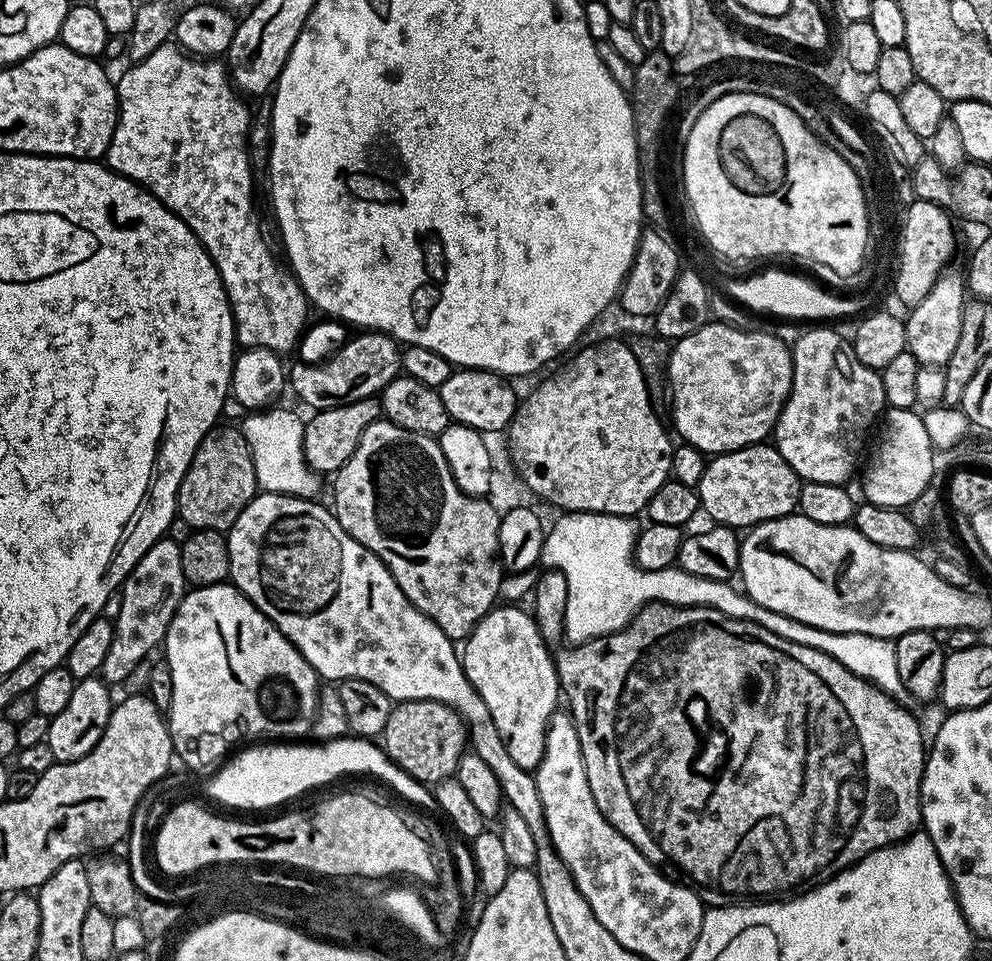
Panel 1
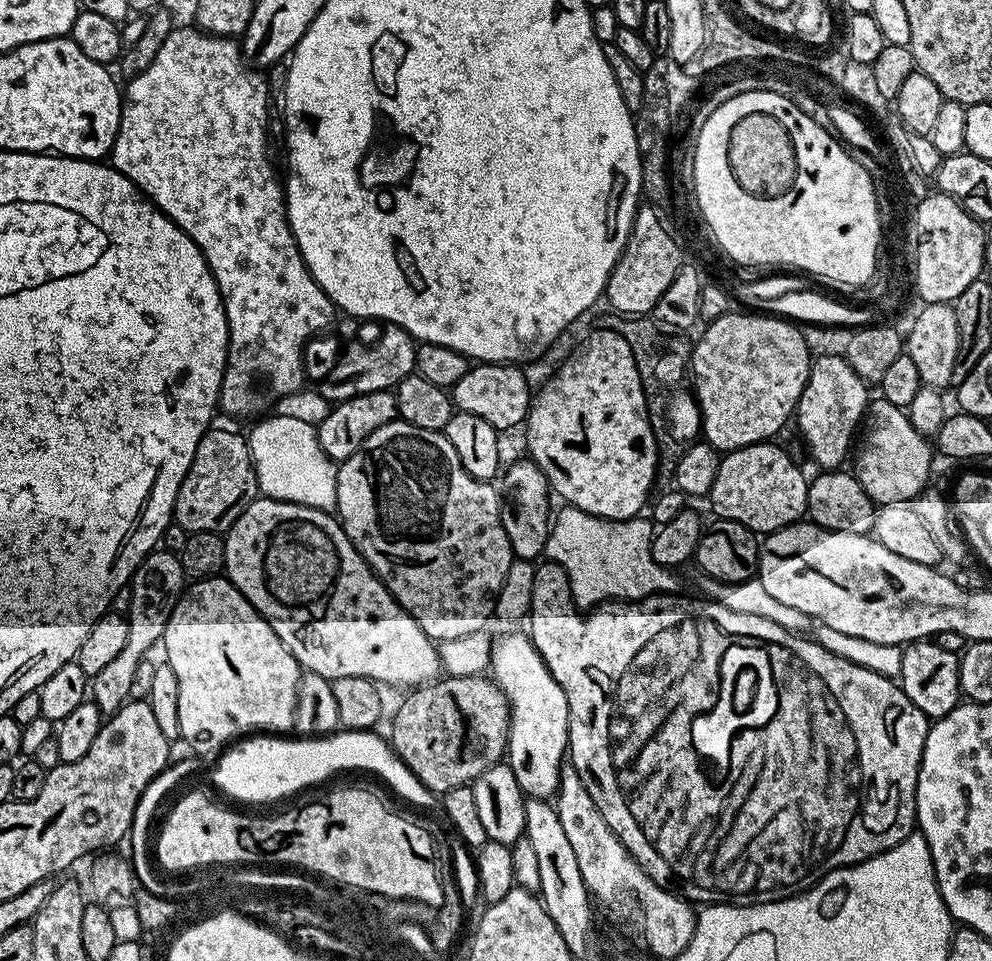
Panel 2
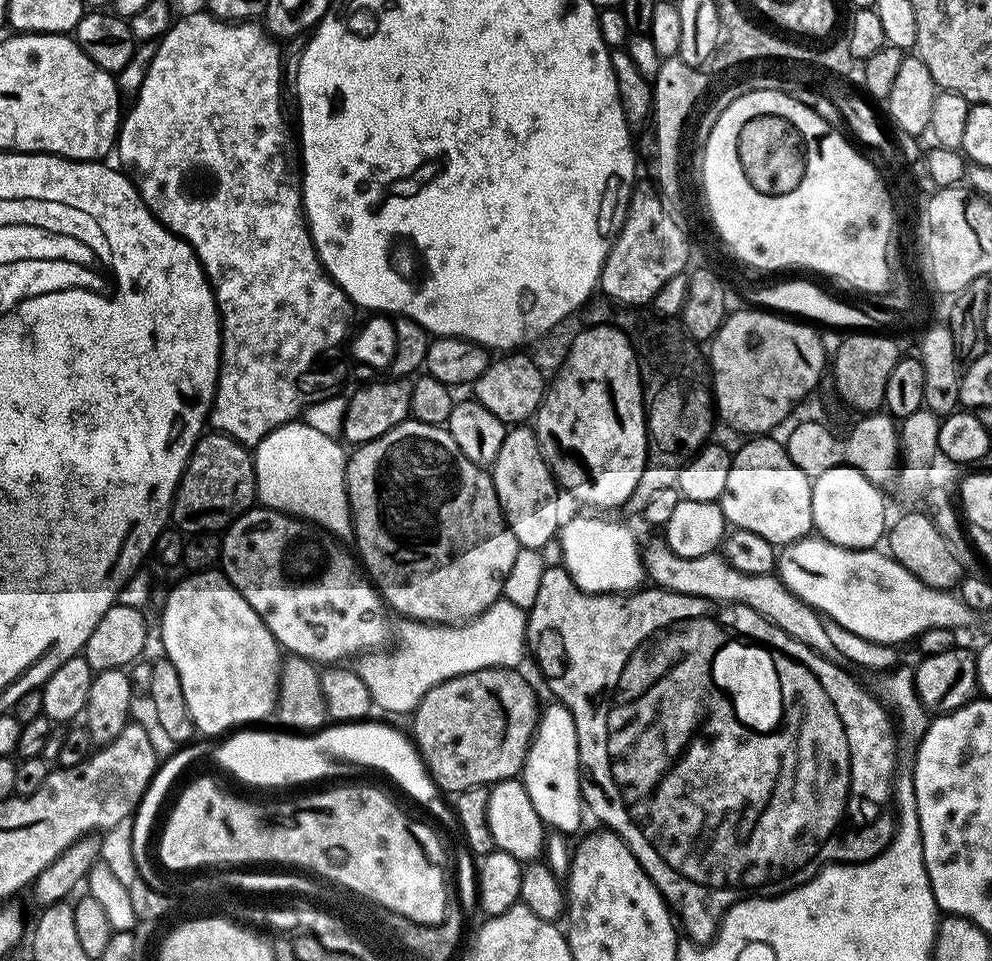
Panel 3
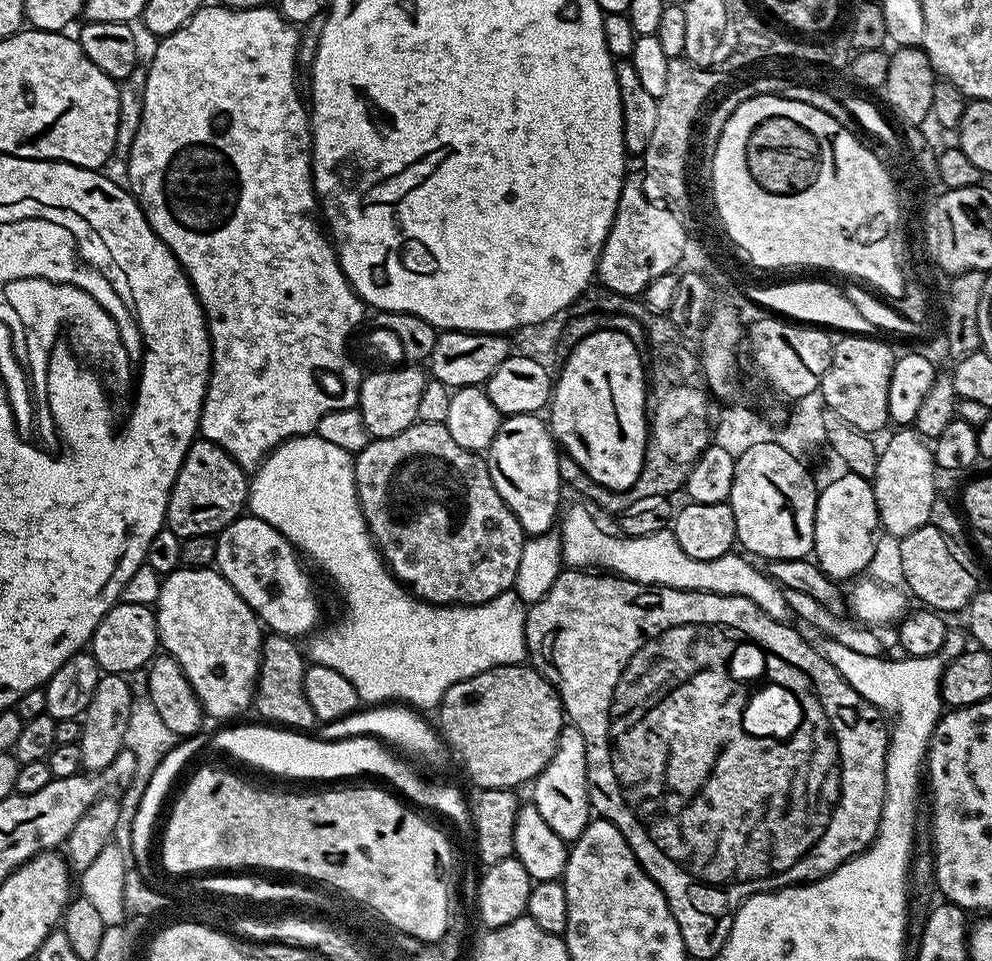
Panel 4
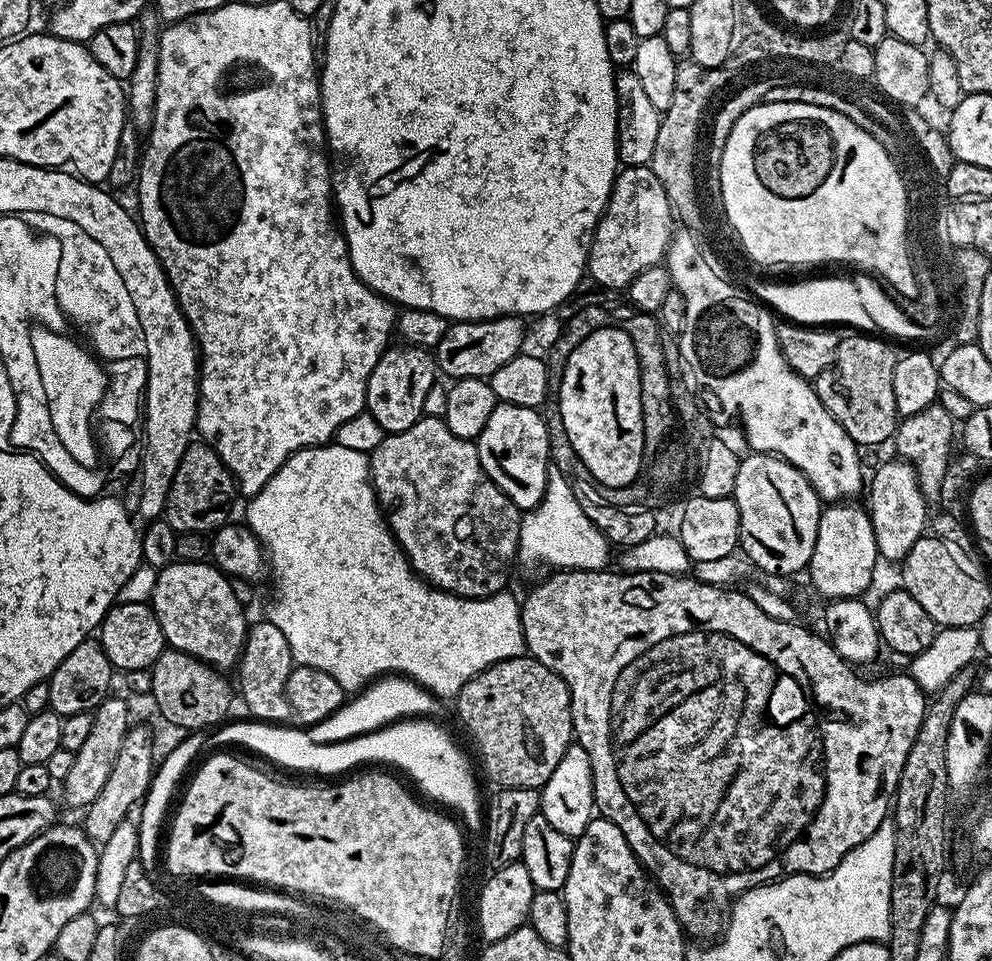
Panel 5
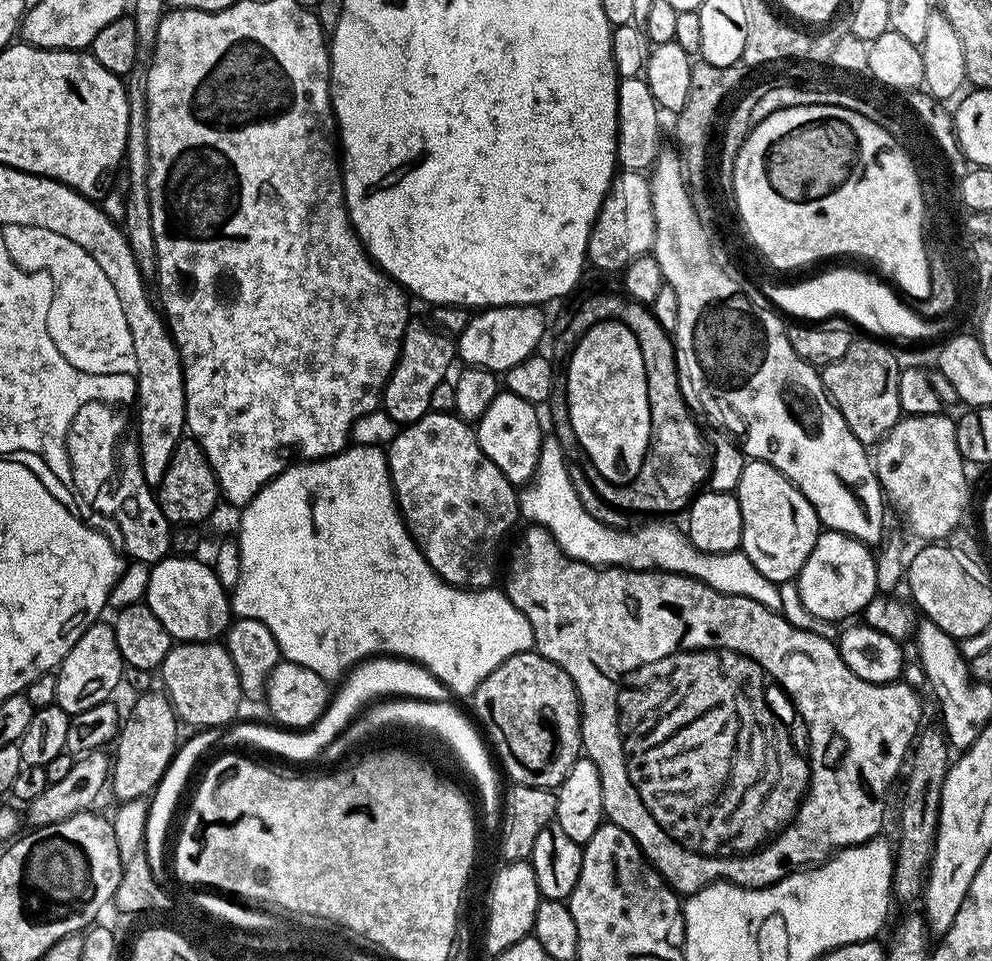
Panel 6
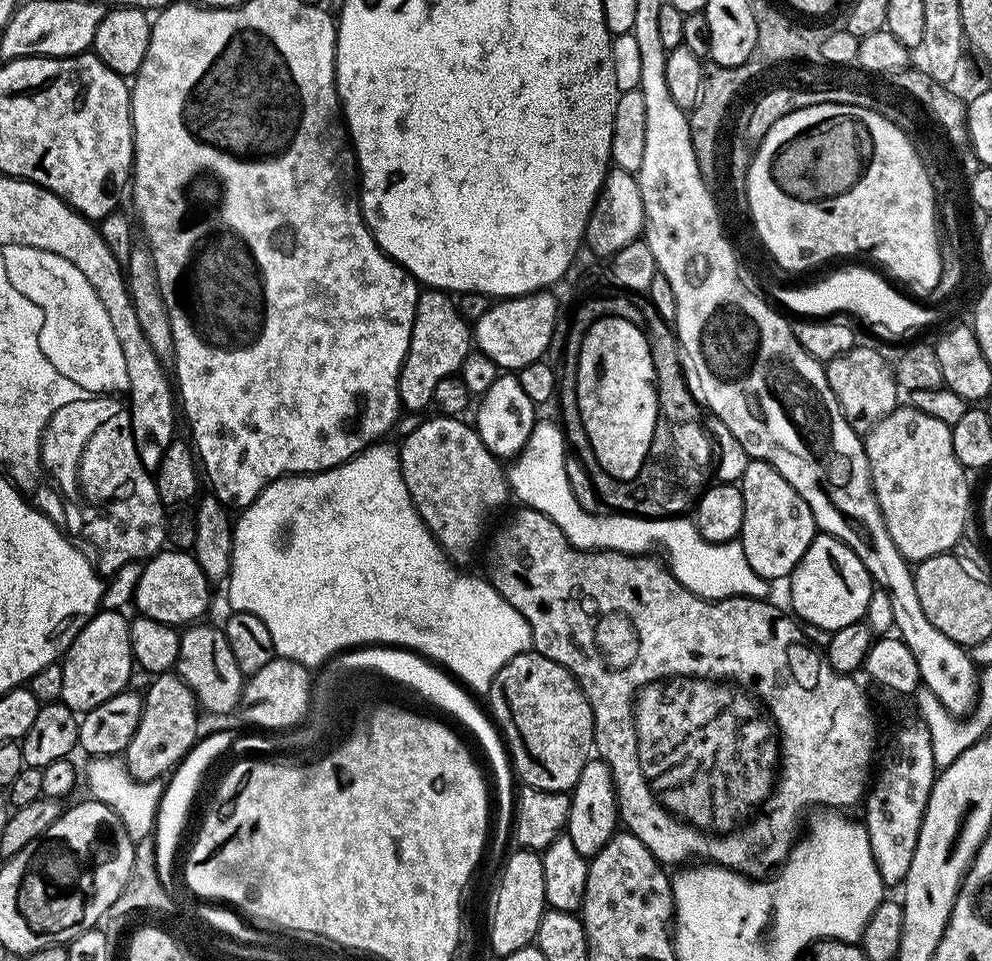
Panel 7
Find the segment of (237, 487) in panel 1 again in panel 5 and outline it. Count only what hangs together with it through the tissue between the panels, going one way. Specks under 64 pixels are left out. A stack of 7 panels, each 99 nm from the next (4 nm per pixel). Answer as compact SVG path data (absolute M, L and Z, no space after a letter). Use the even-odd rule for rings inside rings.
M192 442L182 454L178 466L171 473L168 497L165 499L163 519L175 532L211 534L229 519L228 507L238 489L232 471L209 444Z

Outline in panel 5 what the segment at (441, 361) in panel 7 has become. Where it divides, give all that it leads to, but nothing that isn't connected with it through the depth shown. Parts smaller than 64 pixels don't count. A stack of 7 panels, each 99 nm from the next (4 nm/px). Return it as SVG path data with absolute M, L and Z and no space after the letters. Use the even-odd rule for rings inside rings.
M390 346L385 350L366 386L366 410L385 434L410 430L410 426L414 426L414 422L424 415L426 393L430 391L430 386L438 382L435 355L427 348L403 347Z

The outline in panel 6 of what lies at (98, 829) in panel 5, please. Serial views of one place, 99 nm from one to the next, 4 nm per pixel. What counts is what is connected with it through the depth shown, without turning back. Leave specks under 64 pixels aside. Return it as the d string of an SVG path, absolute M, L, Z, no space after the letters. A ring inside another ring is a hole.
M149 690L137 695L135 699L132 709L123 717L114 741L116 756L114 752L114 759L110 764L110 792L112 788L120 802L139 800L155 792L157 782L164 776L178 747L178 717L167 695L160 690Z

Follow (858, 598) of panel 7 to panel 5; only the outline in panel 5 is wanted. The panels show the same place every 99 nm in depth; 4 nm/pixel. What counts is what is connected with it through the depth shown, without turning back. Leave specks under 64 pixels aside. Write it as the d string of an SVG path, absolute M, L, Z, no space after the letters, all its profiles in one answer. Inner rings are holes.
M832 502L820 513L818 534L814 542L814 554L810 558L806 569L806 576L812 579L812 584L826 596L829 601L861 597L870 583L878 557L869 513L863 507L855 508L852 502Z

